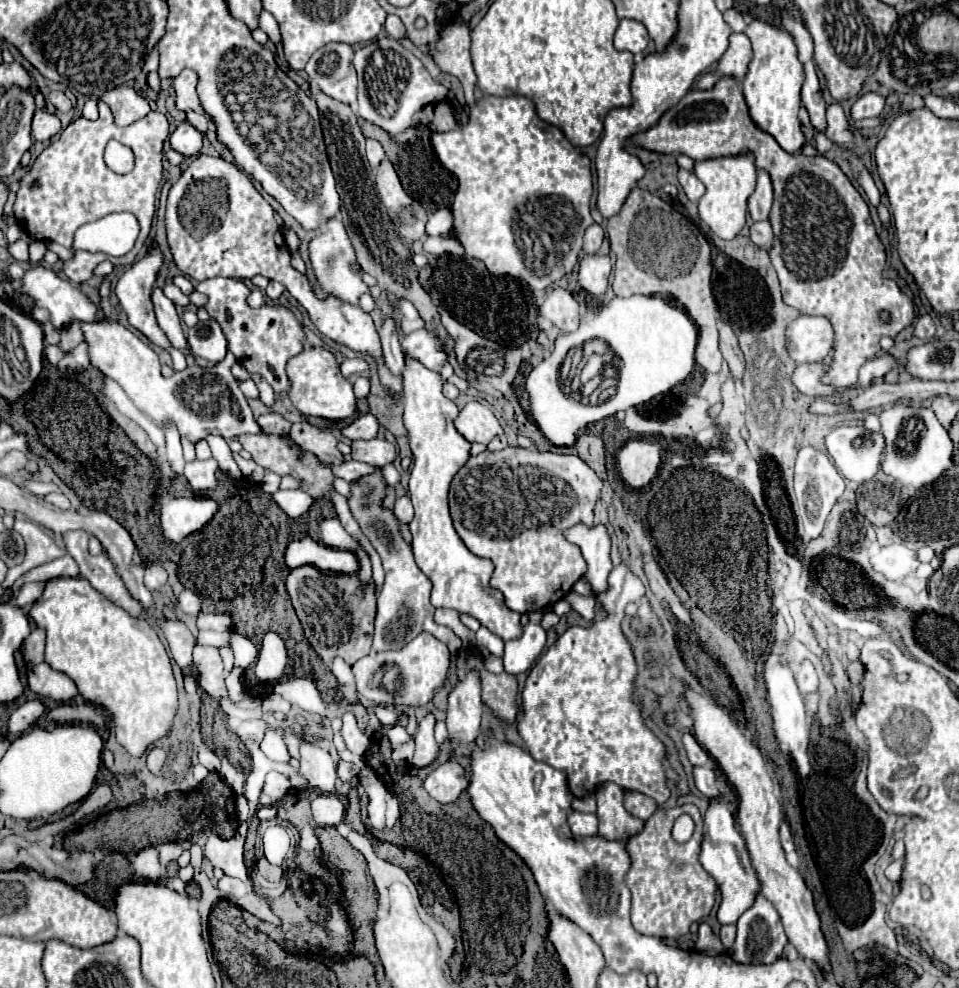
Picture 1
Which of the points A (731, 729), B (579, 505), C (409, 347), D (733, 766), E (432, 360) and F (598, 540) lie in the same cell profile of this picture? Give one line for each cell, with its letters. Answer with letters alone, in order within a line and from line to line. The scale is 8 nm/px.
A D
B
C E
F

